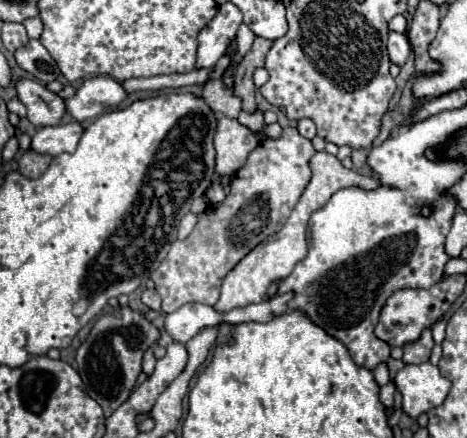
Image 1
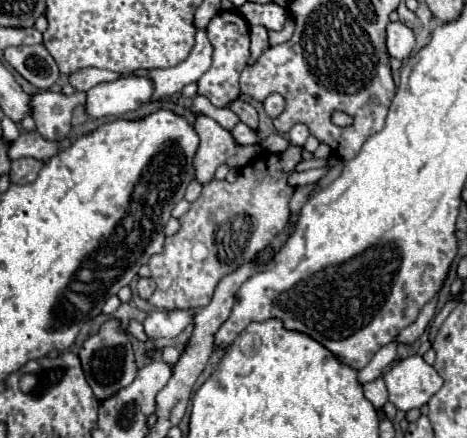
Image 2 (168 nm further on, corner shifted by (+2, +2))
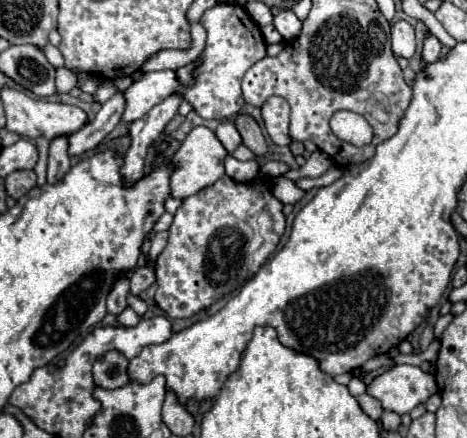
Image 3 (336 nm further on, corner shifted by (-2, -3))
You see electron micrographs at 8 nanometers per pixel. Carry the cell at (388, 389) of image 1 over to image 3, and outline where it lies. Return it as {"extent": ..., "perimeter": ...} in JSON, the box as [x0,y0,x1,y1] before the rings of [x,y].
{"extent":[357,393,383,421],"perimeter":[[[363,393],[363,395],[357,397],[357,403],[361,405],[361,409],[363,409],[373,421],[379,421],[379,417],[381,417],[381,413],[383,413],[383,407],[381,407],[381,403],[379,403],[377,399],[373,399],[371,395]]]}

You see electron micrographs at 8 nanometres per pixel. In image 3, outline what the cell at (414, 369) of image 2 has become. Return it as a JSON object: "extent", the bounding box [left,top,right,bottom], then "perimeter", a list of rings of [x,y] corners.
{"extent":[367,365,435,415],"perimeter":[[[395,365],[367,385],[367,393],[375,397],[383,409],[399,415],[409,413],[419,403],[425,403],[435,391],[435,377],[423,373],[415,365]]]}

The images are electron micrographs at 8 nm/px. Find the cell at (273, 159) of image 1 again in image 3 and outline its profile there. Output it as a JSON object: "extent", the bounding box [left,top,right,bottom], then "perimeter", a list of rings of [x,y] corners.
{"extent":[155,175,285,317],"perimeter":[[[223,175],[213,185],[197,191],[191,197],[185,197],[181,207],[175,211],[173,225],[169,227],[169,239],[167,247],[161,251],[155,263],[157,273],[157,293],[155,301],[157,305],[169,315],[169,317],[191,317],[207,307],[211,307],[215,301],[223,299],[231,291],[243,287],[243,283],[253,277],[259,267],[267,261],[267,257],[275,251],[283,231],[285,231],[285,215],[283,205],[273,197],[267,185],[251,185],[251,183],[237,183]]]}

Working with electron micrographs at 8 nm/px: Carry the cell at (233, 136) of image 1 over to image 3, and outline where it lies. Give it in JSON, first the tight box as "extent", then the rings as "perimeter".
{"extent":[169,127,227,199],"perimeter":[[[195,127],[169,161],[169,165],[173,167],[171,181],[169,181],[169,189],[171,189],[169,195],[175,199],[185,199],[185,197],[201,191],[203,187],[209,187],[211,183],[215,183],[225,173],[225,169],[223,169],[225,157],[227,157],[227,151],[221,145],[221,141],[215,137],[215,133],[207,127]]]}

